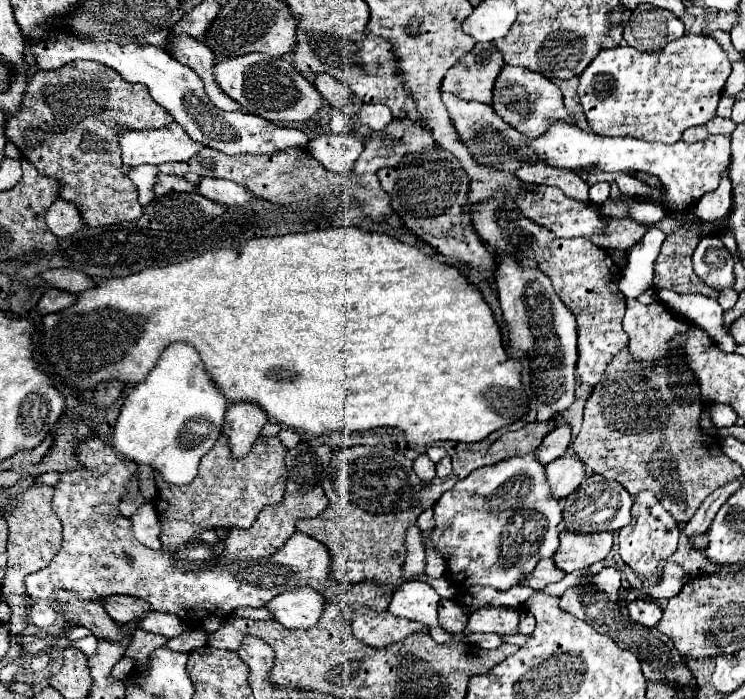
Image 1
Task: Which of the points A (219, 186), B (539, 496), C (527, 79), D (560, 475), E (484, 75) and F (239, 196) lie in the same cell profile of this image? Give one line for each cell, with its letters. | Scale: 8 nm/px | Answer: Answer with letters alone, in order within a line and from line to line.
A F
B
C
D
E

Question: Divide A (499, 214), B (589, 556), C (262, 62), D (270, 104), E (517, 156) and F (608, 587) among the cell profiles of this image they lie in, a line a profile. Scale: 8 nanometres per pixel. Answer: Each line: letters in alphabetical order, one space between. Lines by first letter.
A
B
C D
E
F

